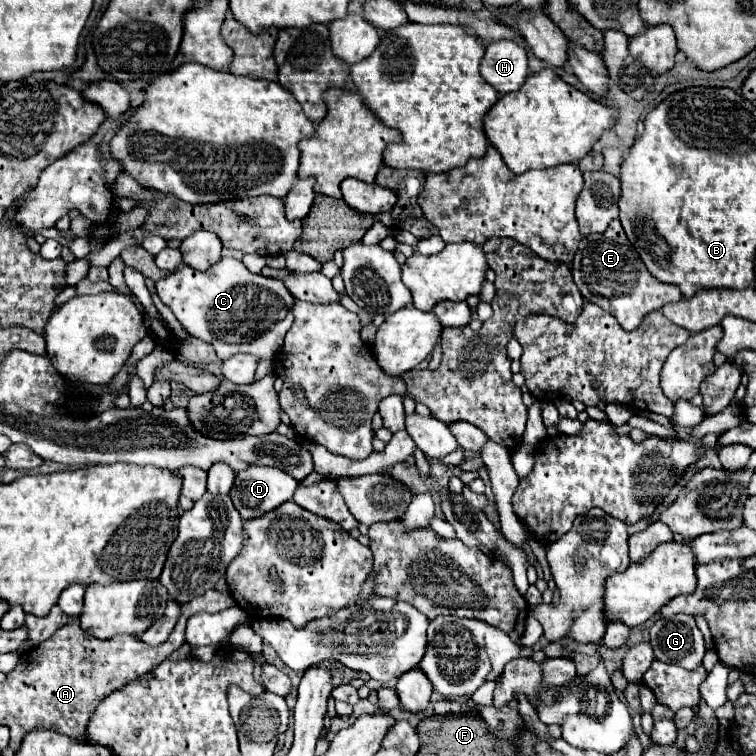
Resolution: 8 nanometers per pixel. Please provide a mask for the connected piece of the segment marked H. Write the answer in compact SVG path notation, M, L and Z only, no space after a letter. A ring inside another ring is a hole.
M509 40L491 42L481 60L481 76L499 92L517 92L527 80L527 54Z

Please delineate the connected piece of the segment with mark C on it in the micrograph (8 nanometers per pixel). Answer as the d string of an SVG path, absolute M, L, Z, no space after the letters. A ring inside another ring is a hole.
M221 258L205 272L183 266L175 274L157 280L157 294L191 336L213 342L221 360L239 352L253 354L259 360L271 360L281 352L283 338L293 324L295 298L287 292L281 280L253 274L235 258ZM261 306L269 306L263 308L263 312L277 312L277 320L271 322L267 314L259 314L259 322L253 320L253 312L259 312Z

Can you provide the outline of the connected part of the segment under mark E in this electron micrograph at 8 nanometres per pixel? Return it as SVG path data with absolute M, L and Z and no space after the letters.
M613 220L613 224L609 224L603 234L589 234L581 240L579 250L571 262L571 274L581 296L613 314L623 330L635 330L645 314L683 298L677 286L663 284L649 274L635 248L629 244L619 220Z

